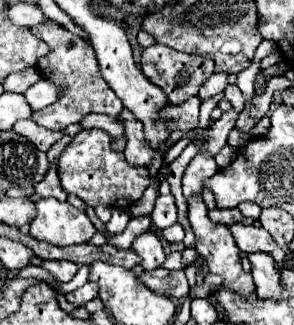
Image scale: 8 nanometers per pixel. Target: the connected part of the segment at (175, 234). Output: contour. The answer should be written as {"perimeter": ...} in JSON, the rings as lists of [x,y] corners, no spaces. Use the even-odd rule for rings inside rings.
{"perimeter":[[[175,223],[175,225],[167,227],[167,229],[163,229],[161,235],[163,235],[163,239],[169,241],[169,243],[179,243],[179,241],[183,241],[183,227],[181,227],[179,223]]]}

